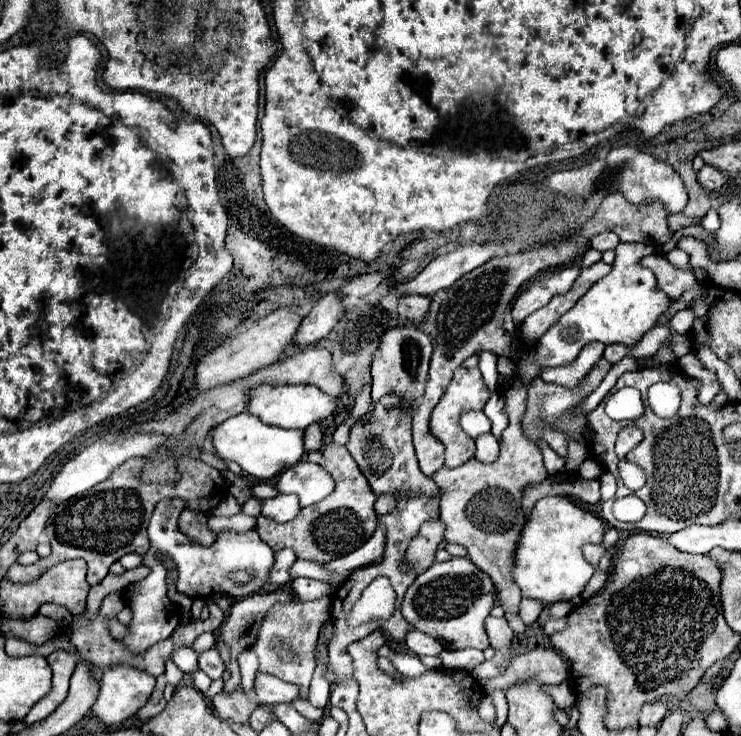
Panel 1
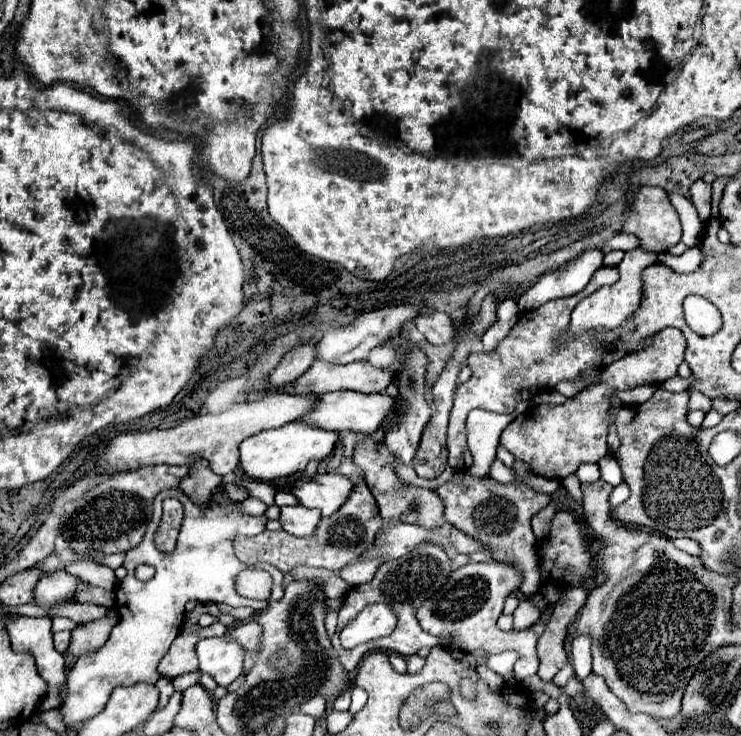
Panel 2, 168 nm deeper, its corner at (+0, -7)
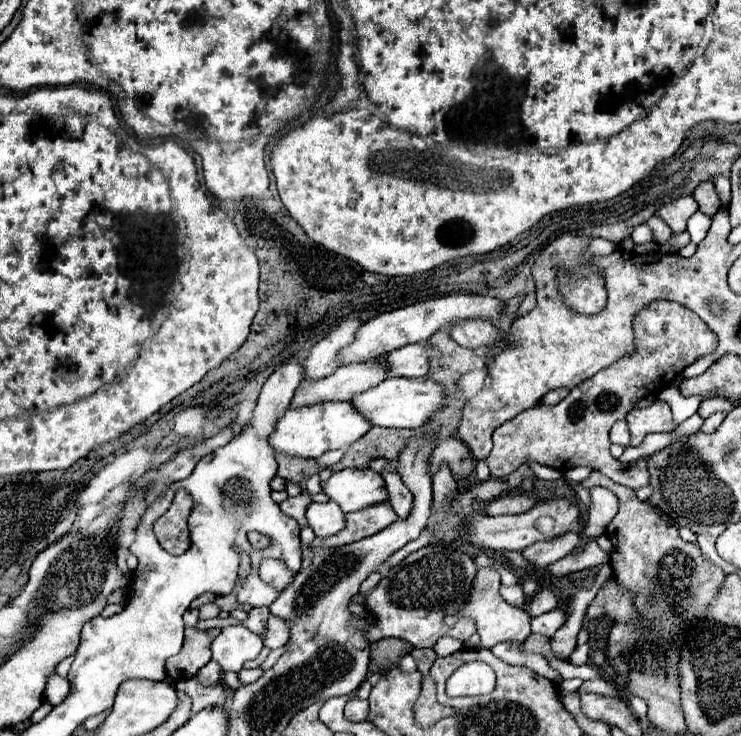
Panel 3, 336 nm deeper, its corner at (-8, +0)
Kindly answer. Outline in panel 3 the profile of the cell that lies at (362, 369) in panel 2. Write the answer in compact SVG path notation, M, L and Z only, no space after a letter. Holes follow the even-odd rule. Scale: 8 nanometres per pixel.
M426 342L408 344L388 354L388 376L422 378L428 372L428 364L430 348L426 346Z

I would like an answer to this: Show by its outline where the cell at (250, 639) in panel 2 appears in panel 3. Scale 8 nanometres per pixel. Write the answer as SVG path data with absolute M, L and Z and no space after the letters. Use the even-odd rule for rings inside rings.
M270 616L266 622L266 632L262 634L264 646L274 650L274 648L282 648L288 642L288 622L282 622L276 616Z

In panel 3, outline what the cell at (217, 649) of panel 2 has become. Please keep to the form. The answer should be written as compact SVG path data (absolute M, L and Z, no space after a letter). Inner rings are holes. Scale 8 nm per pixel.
M242 624L226 626L212 642L212 660L216 660L224 672L238 672L242 670L244 662L258 656L262 646L262 638Z

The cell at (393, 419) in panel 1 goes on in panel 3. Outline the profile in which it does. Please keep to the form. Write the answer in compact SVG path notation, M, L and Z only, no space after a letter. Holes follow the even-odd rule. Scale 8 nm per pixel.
M384 470L380 472L384 482L386 482L386 488L388 488L388 498L390 498L390 504L394 508L394 512L404 518L408 516L410 512L410 504L412 504L412 494L410 490L402 484L400 476L396 472L390 472L390 470Z

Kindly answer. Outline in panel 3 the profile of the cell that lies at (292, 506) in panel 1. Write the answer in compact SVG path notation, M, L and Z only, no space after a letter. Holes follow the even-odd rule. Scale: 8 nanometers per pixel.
M332 500L326 504L312 502L306 508L306 520L308 520L308 526L314 530L314 534L320 538L332 536L340 528L344 528L344 512Z

